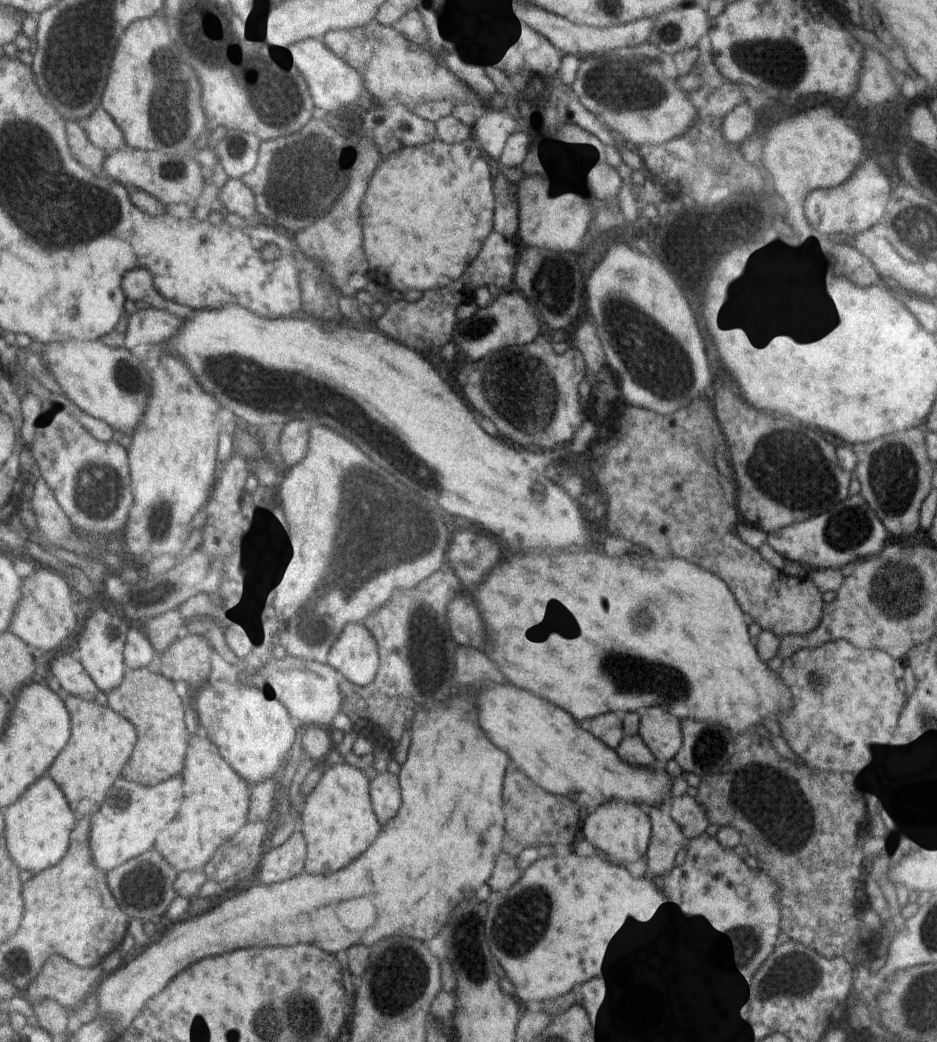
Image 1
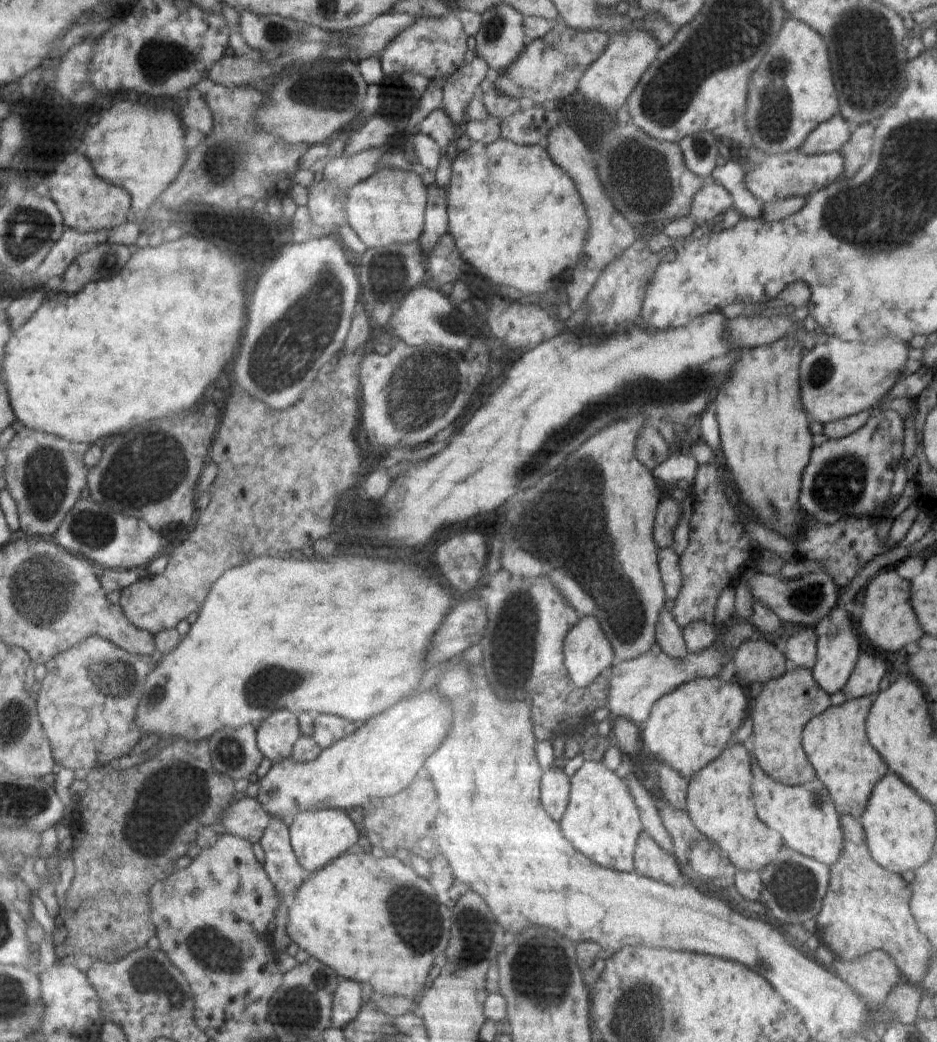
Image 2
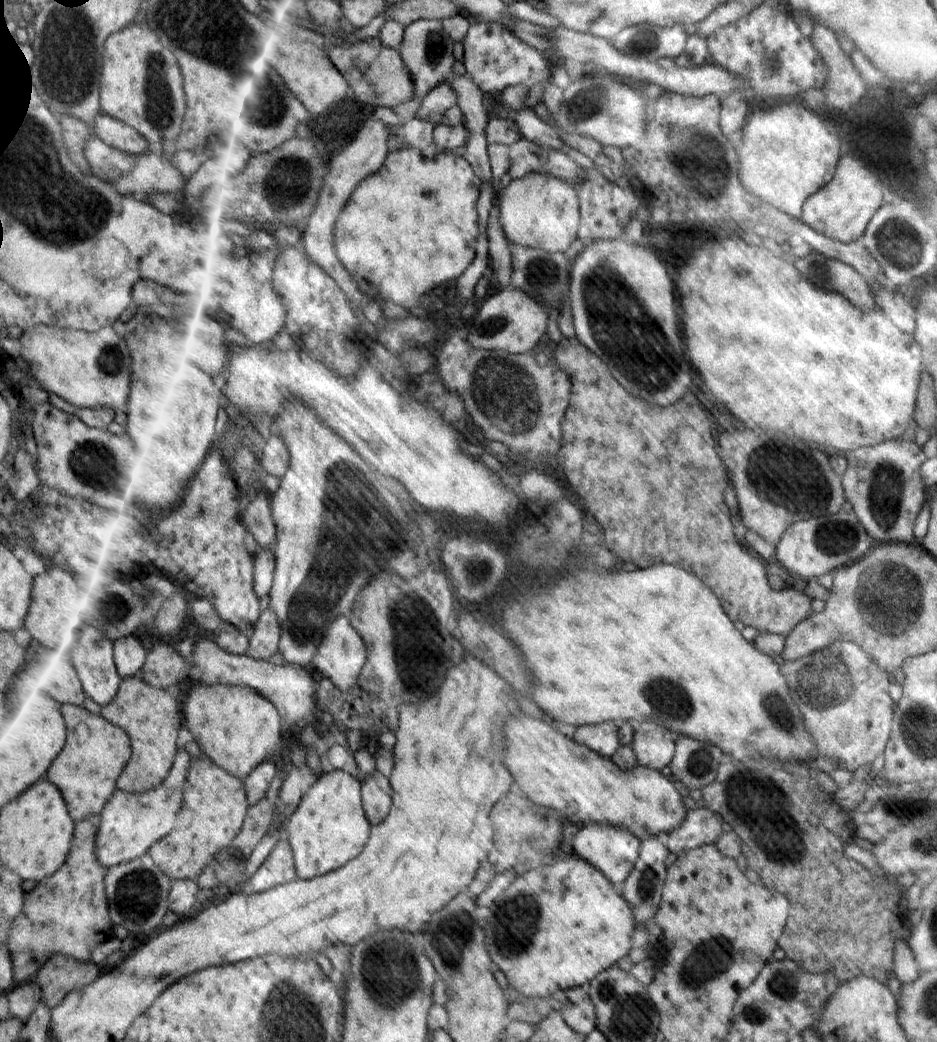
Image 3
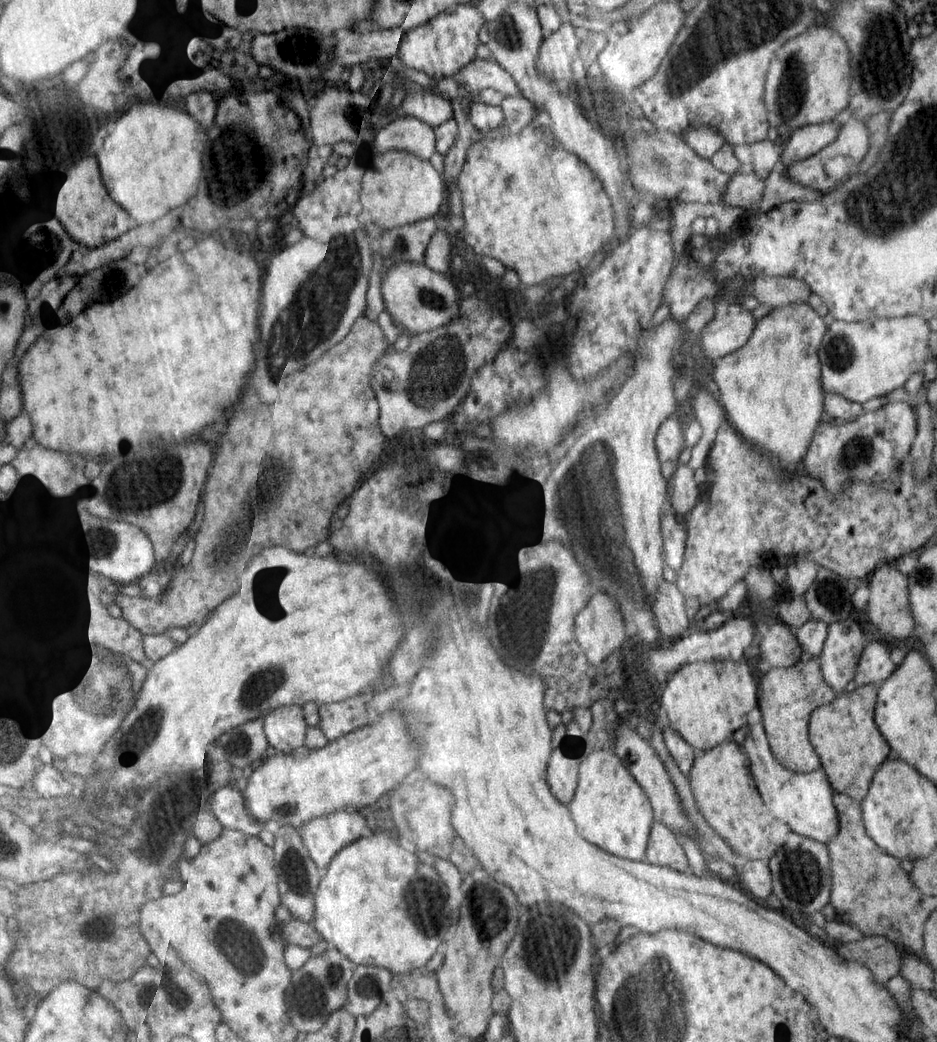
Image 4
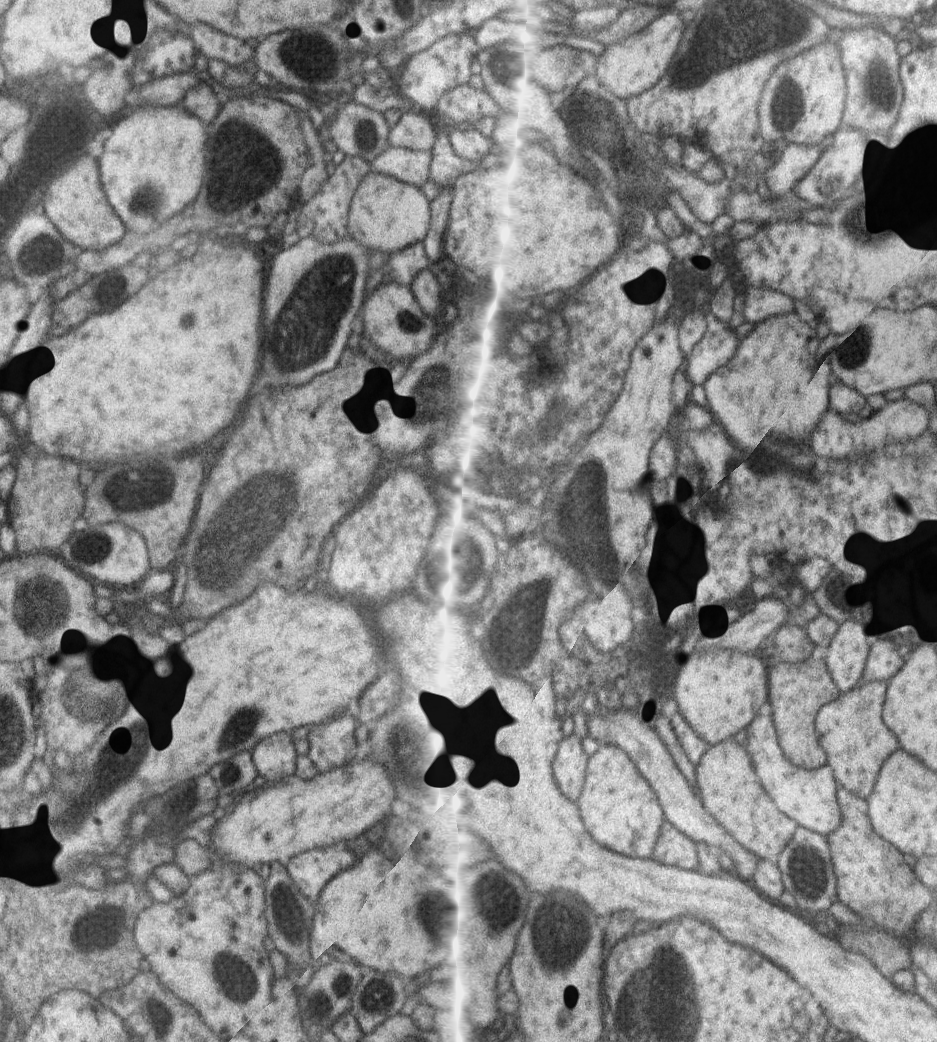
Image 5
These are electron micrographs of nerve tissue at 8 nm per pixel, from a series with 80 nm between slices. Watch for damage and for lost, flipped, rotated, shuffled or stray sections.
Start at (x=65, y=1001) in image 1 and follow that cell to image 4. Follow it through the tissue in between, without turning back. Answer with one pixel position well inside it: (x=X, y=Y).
(x=878, y=954)

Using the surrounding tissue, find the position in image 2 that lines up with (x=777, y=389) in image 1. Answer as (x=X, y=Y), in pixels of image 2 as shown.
(x=159, y=389)

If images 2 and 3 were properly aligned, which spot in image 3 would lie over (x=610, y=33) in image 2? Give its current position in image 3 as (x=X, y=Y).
(x=323, y=41)

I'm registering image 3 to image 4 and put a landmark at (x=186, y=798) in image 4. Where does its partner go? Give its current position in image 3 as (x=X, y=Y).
(x=744, y=794)

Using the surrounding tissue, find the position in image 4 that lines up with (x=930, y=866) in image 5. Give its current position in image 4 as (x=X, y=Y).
(x=924, y=870)

